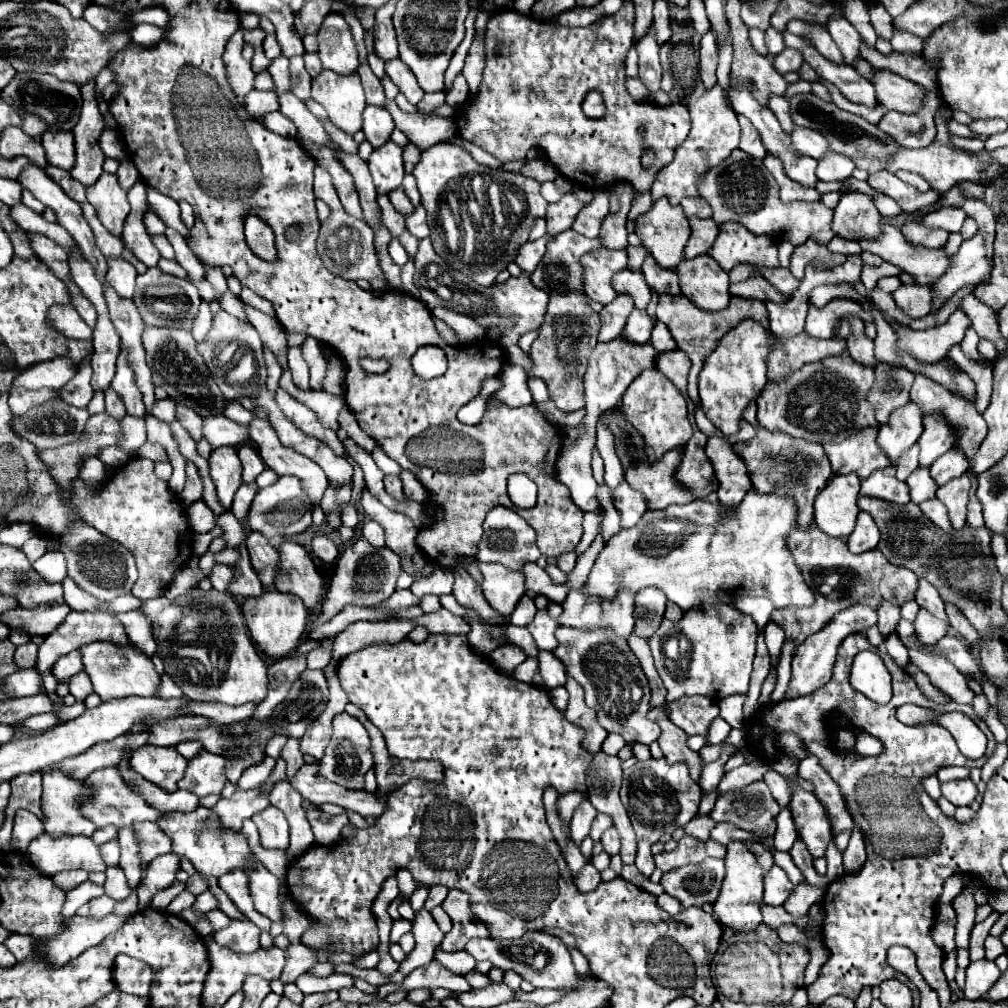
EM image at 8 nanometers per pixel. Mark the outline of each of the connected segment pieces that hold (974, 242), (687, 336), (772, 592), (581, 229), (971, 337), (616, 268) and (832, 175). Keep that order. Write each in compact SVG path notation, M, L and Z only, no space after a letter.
M976 234L974 238L962 242L958 254L950 258L950 266L946 274L942 274L934 282L934 298L932 298L932 310L938 312L948 302L948 298L960 290L966 284L976 284L986 272L990 270L986 260L986 248L982 234Z
M660 296L658 308L656 308L656 318L668 326L668 330L672 332L672 338L678 342L678 348L690 356L690 360L692 360L692 370L690 372L694 372L694 374L700 374L706 356L718 346L718 340L728 330L736 328L742 320L750 318L750 320L754 320L760 326L770 330L768 310L766 310L764 302L746 300L746 298L740 298L740 296L732 296L728 308L724 308L722 312L704 312L704 310L696 308L690 300L686 300L686 296Z
M754 490L746 492L746 498L736 510L724 510L712 492L708 498L698 498L686 506L672 504L674 516L670 516L670 506L662 510L648 510L642 520L630 530L620 530L598 554L594 568L582 586L582 592L596 602L616 600L620 590L636 594L640 588L656 586L666 592L668 600L678 604L684 612L704 610L706 606L716 606L718 592L736 592L736 594L754 594L768 596L774 608L788 606L812 606L814 592L804 584L798 566L794 564L790 550L786 548L786 534L796 526L796 504L774 494L758 494Z
M596 190L594 200L578 212L572 228L582 236L598 238L602 220L608 214L608 210L610 210L610 194L608 194L608 190Z
M974 328L968 330L968 334L964 336L964 356L970 358L972 362L978 362L978 364L988 364L990 368L994 368L994 360L988 360L984 358L980 352L978 352L978 334L974 332Z
M592 250L588 254L584 254L578 264L582 266L582 284L584 284L584 292L588 298L602 302L602 304L610 304L610 300L614 300L616 292L612 288L612 276L616 272L620 272L622 268L626 268L626 252L624 250Z
M826 152L818 164L818 170L816 170L816 176L822 180L822 182L832 182L832 180L846 180L852 176L852 170L854 170L854 162L844 156L844 154L838 154L838 152Z

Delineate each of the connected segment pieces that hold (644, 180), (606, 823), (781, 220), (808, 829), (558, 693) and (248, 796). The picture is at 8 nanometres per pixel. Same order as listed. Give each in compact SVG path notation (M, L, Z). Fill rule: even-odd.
M500 10L496 12L494 16L490 16L488 20L488 30L486 30L486 68L484 68L484 78L482 78L482 84L478 86L478 94L474 98L470 98L468 102L464 102L458 110L456 110L456 126L458 126L458 136L480 146L482 150L490 152L492 156L496 156L502 164L510 162L510 160L524 160L528 150L530 148L542 148L544 154L548 156L548 160L558 168L560 174L564 174L568 180L572 182L580 182L588 188L598 188L598 186L608 186L608 184L614 184L614 182L620 182L620 180L626 180L630 182L638 192L646 192L650 190L652 182L654 182L654 176L658 174L660 168L664 168L666 164L670 164L670 160L674 158L674 150L686 140L688 132L690 132L690 116L688 116L688 108L684 104L672 104L672 106L658 106L658 104L638 104L636 100L630 98L630 94L626 92L626 86L624 86L624 80L626 80L626 74L624 74L624 58L626 58L626 52L632 48L632 22L634 20L634 14L624 14L622 18L618 16L604 16L600 20L596 20L594 24L586 26L586 28L570 28L570 26L560 26L556 24L554 20L534 20L532 16L524 16L524 14L518 14L516 10ZM588 92L600 92L604 102L606 102L606 108L608 108L608 114L604 114L602 118L588 118L584 116L582 112L582 102L584 102L584 96ZM638 128L644 128L644 134L638 134ZM646 148L652 148L654 150L654 164L652 168L644 168L640 164L640 158L642 158L642 152Z
M598 814L598 816L596 816L596 820L594 820L594 824L592 824L590 838L592 838L592 840L600 840L602 832L604 832L606 828L610 828L610 826L612 826L612 818L610 818L610 816L606 816L606 814Z
M736 148L726 160L710 168L698 180L698 192L712 206L714 220L718 224L740 222L758 236L762 234L762 236L772 236L776 240L790 240L794 246L800 246L810 238L816 240L818 244L828 244L834 236L838 236L832 230L832 212L822 202L816 204L780 202L778 184L774 176L766 170L762 160L752 158L740 148Z
M792 778L792 782L794 782L794 788L798 788L798 792L794 794L790 808L792 808L794 820L798 824L800 840L808 846L808 852L814 858L820 858L820 856L824 856L826 846L832 840L830 826L828 826L828 820L824 814L824 806L816 800L814 794L800 788L796 778Z
M554 688L554 690L550 690L548 692L550 694L550 698L552 698L552 704L558 708L558 710L566 710L566 704L568 704L568 692L566 692L566 688Z
M236 790L232 798L220 798L212 812L218 816L222 828L238 832L242 828L242 820L252 818L266 806L270 806L268 794L262 794L260 790Z

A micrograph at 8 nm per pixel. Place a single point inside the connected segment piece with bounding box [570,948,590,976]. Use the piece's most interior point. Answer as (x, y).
(580, 962)

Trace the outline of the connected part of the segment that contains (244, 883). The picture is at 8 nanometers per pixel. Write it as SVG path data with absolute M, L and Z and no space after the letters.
M236 868L234 872L220 876L218 886L228 894L228 898L232 900L242 914L246 914L251 922L258 924L262 931L270 931L271 920L264 918L264 915L259 914L254 908L253 900L250 892L248 892L248 876L244 870Z

